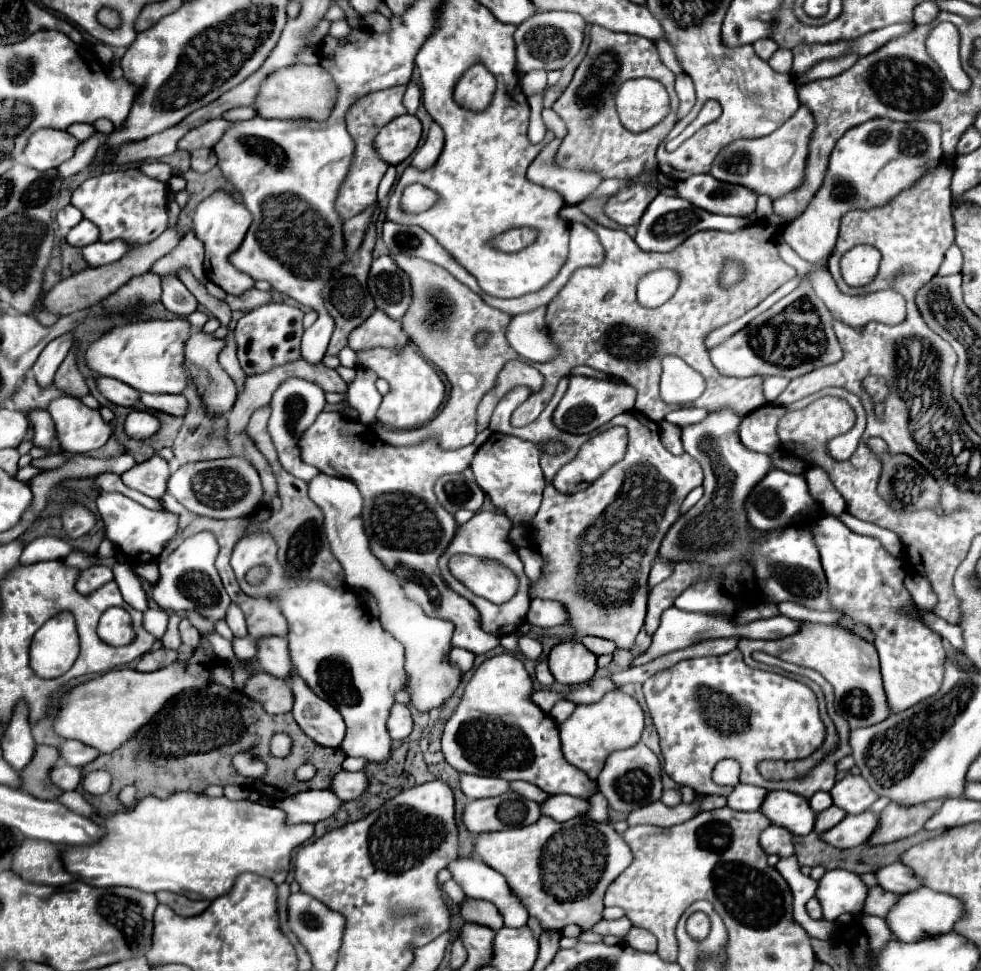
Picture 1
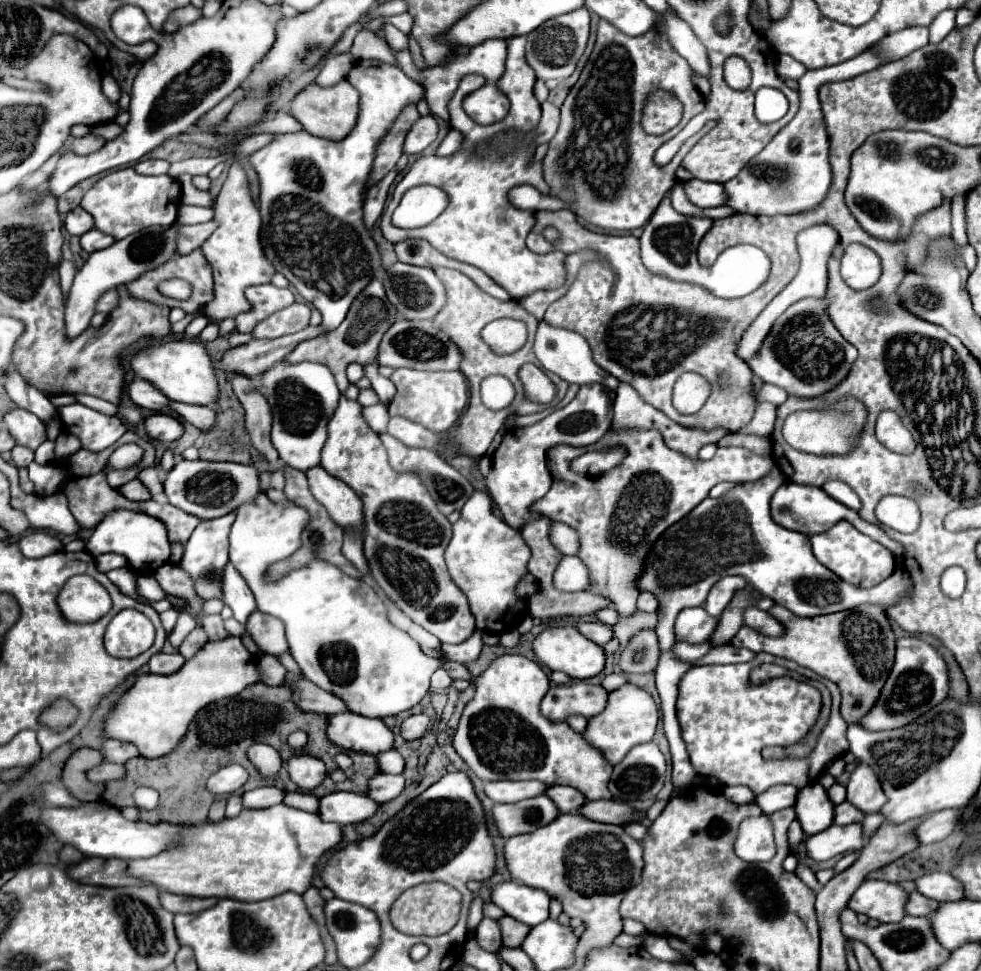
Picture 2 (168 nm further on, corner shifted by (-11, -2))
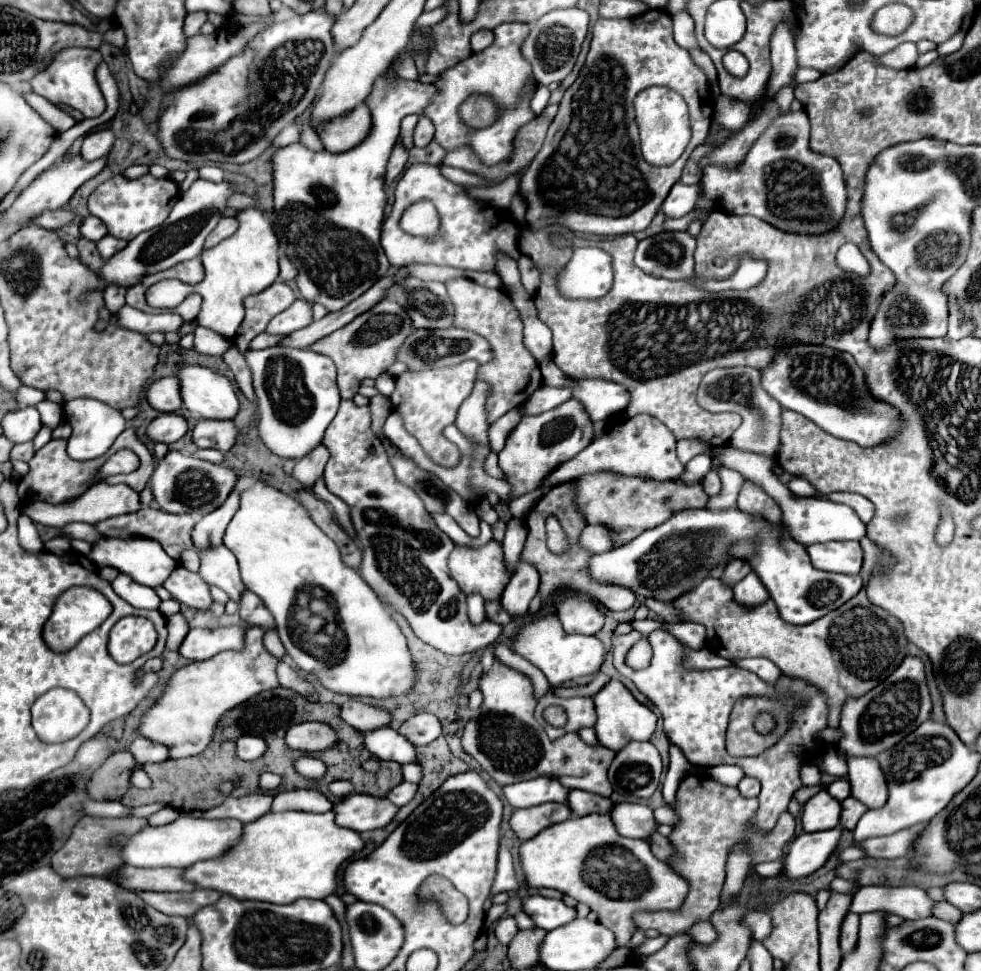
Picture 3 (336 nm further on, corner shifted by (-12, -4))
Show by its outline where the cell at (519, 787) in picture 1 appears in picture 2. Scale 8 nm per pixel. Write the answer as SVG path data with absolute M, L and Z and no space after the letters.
M552 785L546 789L546 795L558 805L560 813L574 813L582 807L582 803L586 801L582 797L582 793L578 793L572 787L564 787L564 785Z

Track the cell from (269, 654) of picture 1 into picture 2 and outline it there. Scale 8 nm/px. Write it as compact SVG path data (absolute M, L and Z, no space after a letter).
M254 611L250 615L250 621L246 623L246 631L250 633L252 641L258 645L262 653L280 657L290 651L286 635L284 635L284 625L276 617Z

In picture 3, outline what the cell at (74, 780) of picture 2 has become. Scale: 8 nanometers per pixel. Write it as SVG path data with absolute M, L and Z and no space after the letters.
M129 751L113 753L91 779L89 797L97 801L119 801L123 797L123 767L125 767L125 793L131 789L131 773L135 771L135 757Z

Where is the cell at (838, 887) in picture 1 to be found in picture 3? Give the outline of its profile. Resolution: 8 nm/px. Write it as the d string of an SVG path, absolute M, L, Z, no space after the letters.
M905 885L905 887L861 887L851 899L851 911L887 911L901 915L903 919L923 919L933 911L935 901L925 889Z

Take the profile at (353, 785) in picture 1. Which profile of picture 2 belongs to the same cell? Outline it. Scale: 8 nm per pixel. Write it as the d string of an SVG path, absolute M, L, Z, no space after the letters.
M376 773L370 779L368 797L376 803L390 801L398 797L398 793L404 789L404 777L402 775L388 775L388 773Z

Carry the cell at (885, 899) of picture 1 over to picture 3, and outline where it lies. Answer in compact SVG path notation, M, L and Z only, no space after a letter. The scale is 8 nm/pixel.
M939 901L939 903L935 903L935 911L933 911L933 915L939 917L939 919L943 919L943 921L949 921L949 923L953 923L953 925L959 923L961 917L963 917L961 909L957 909L955 905L951 905L951 903L947 903L947 901Z

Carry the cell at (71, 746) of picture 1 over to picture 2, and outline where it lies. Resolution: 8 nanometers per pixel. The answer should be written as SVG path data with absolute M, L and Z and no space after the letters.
M108 739L102 743L102 755L106 761L112 761L112 763L126 763L128 759L136 757L138 755L138 749L130 743L124 743L124 741L114 741L114 739Z

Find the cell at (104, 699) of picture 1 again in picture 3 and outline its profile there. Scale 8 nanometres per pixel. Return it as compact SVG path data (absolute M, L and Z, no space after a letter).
M249 627L245 631L243 651L221 651L211 659L193 661L181 667L169 679L161 699L143 715L139 733L151 741L167 745L171 759L191 757L205 751L227 711L261 691L279 687L275 675L279 659L263 647L263 633L265 631L259 627Z

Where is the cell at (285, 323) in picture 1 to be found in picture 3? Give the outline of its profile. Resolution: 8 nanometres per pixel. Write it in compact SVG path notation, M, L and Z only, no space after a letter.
M295 299L293 305L289 309L285 309L283 313L275 315L269 325L267 325L267 333L273 335L289 335L297 329L307 327L313 321L311 315L311 303L303 301L303 299Z

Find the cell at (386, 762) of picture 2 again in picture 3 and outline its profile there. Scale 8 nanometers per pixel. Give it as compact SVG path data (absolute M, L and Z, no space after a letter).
M403 765L403 777L405 777L405 781L409 781L409 783L419 783L421 781L421 777L423 777L423 773L421 773L421 767L419 765Z

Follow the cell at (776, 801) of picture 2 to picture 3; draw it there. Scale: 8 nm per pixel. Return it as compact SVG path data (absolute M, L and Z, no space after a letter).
M821 783L821 785L813 785L813 787L801 787L801 789L795 791L795 797L797 797L797 801L803 805L803 803L807 803L815 793L823 791L825 787L827 787L825 783Z

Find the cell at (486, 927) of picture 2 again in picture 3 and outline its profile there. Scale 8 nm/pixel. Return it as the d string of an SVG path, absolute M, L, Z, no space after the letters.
M513 917L499 919L499 923L495 927L495 935L503 945L507 945L517 935L517 931L519 931L519 927L517 927L517 921Z

